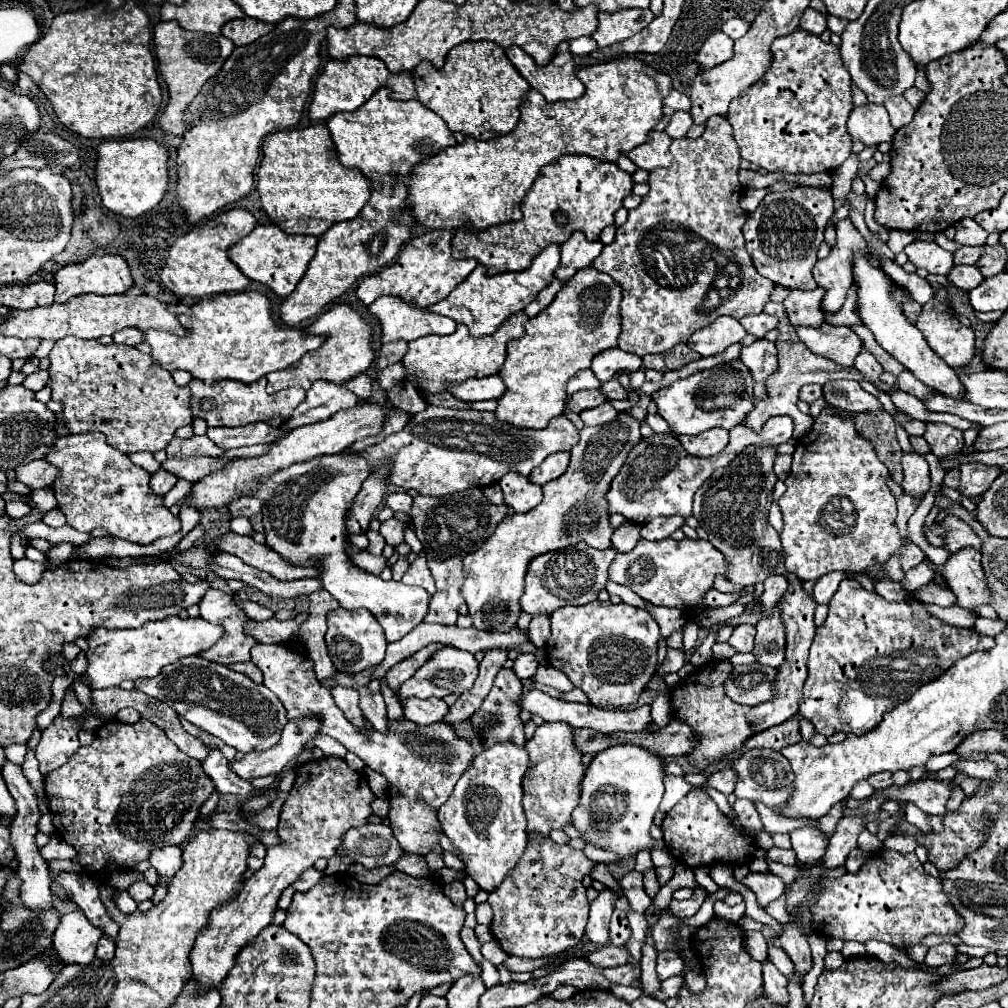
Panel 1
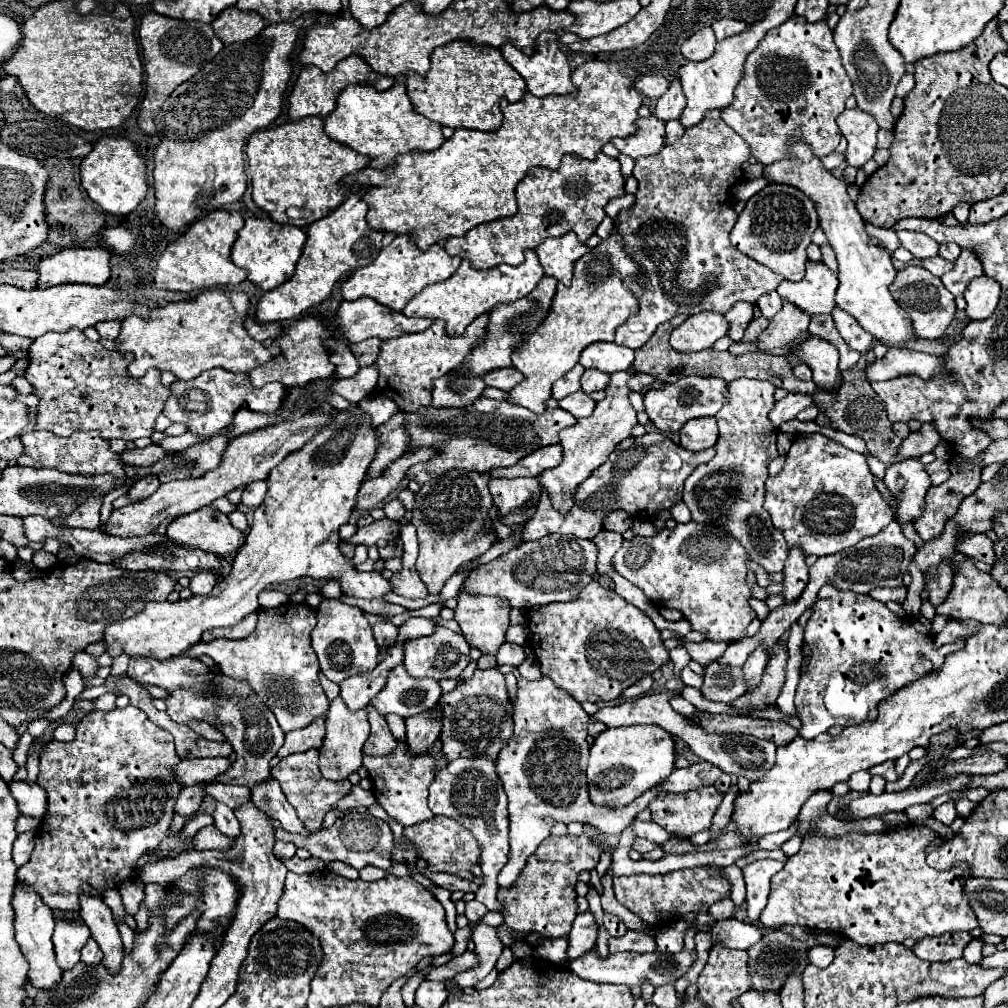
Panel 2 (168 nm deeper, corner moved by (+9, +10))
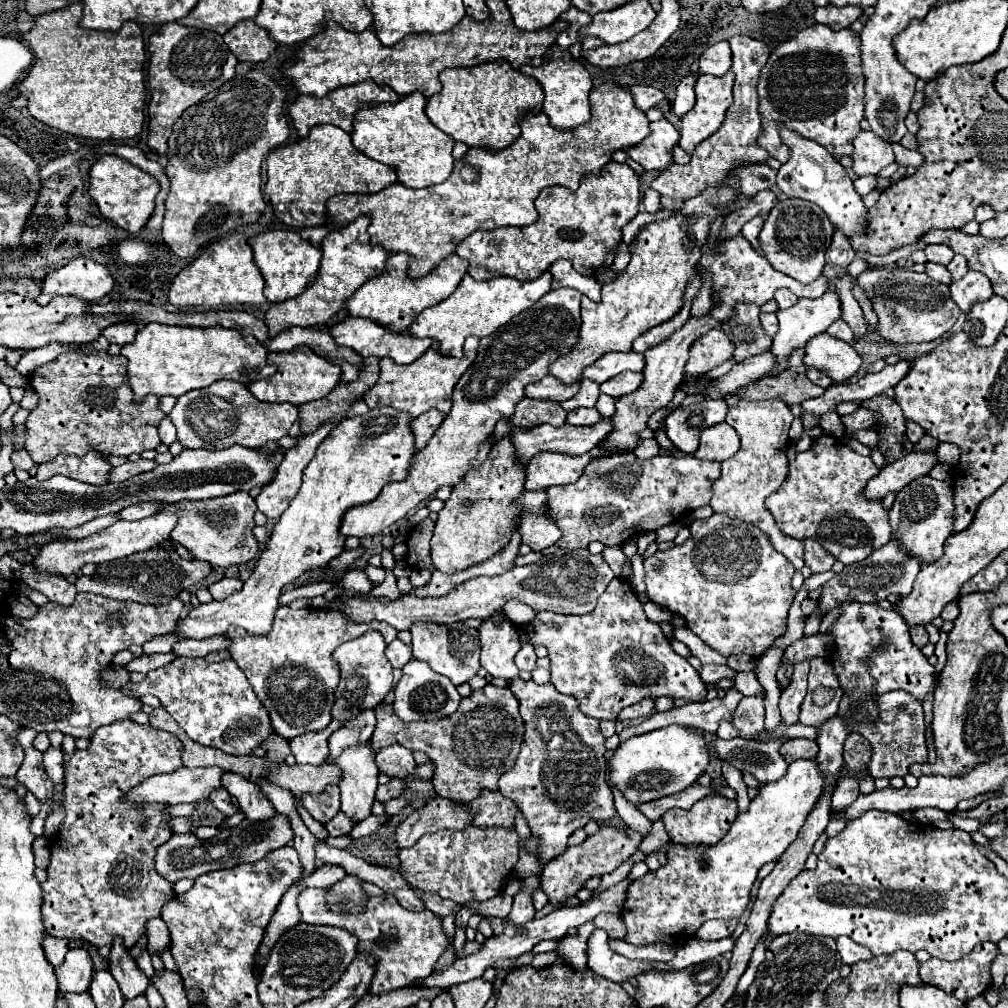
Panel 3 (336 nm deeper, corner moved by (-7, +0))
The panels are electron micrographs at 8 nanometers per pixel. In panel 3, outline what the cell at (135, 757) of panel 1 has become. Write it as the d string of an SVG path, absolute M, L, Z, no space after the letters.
M114 722L112 726L102 726L92 734L90 748L76 750L70 762L64 764L66 818L58 836L50 842L52 862L48 866L48 880L42 884L42 914L48 936L90 942L108 962L116 938L122 938L124 948L130 950L140 936L146 934L146 922L160 916L162 906L176 898L172 882L164 880L154 868L156 848L162 846L172 832L166 828L144 828L144 808L140 806L140 810L136 810L136 806L120 802L120 796L154 774L168 774L178 768L182 768L178 738L172 738L172 734L164 730L156 730L154 726L140 726L136 722Z

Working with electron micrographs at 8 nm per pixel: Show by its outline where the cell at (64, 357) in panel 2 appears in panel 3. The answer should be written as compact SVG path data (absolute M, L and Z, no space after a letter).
M66 352L56 360L38 366L30 376L32 390L40 396L40 404L30 412L26 420L26 442L24 448L36 464L48 462L58 454L74 454L84 456L90 450L100 452L104 456L130 456L140 454L144 450L156 450L160 444L158 438L158 422L166 414L158 410L158 398L148 395L141 402L134 404L132 390L128 390L126 378L128 360L124 356L108 356L106 352L84 356L78 352Z

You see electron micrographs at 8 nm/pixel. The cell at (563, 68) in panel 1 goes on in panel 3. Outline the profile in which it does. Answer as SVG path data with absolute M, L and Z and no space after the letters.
M556 44L550 46L548 54L546 54L546 62L542 62L538 68L534 66L522 66L520 68L522 74L532 76L540 82L540 86L544 88L546 100L542 106L542 112L548 116L550 124L556 130L574 130L580 124L588 122L590 118L590 104L588 104L588 94L592 90L592 80L588 70L576 62L568 50L560 50Z

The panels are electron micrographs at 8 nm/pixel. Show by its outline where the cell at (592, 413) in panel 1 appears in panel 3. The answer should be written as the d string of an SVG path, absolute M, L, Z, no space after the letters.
M576 408L572 412L568 412L566 422L572 426L592 426L596 420L600 420L602 416L598 414L596 408Z

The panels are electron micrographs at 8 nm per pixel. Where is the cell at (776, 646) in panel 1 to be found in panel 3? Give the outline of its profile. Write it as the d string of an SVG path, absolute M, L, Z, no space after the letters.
M746 696L734 710L732 724L738 730L738 738L754 740L764 726L764 696Z

